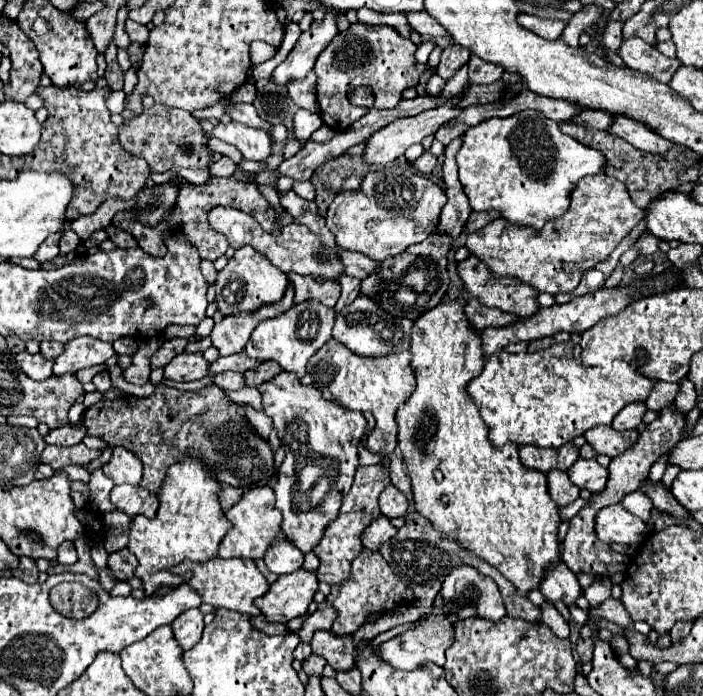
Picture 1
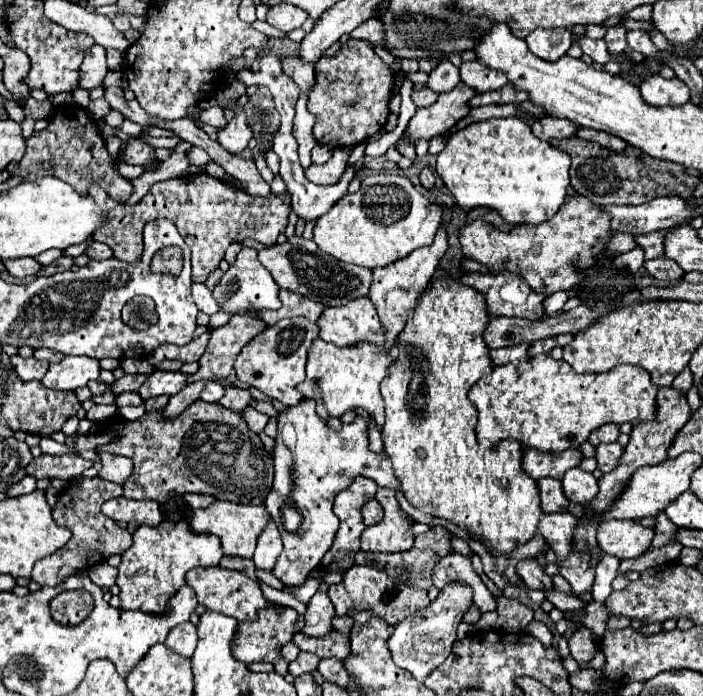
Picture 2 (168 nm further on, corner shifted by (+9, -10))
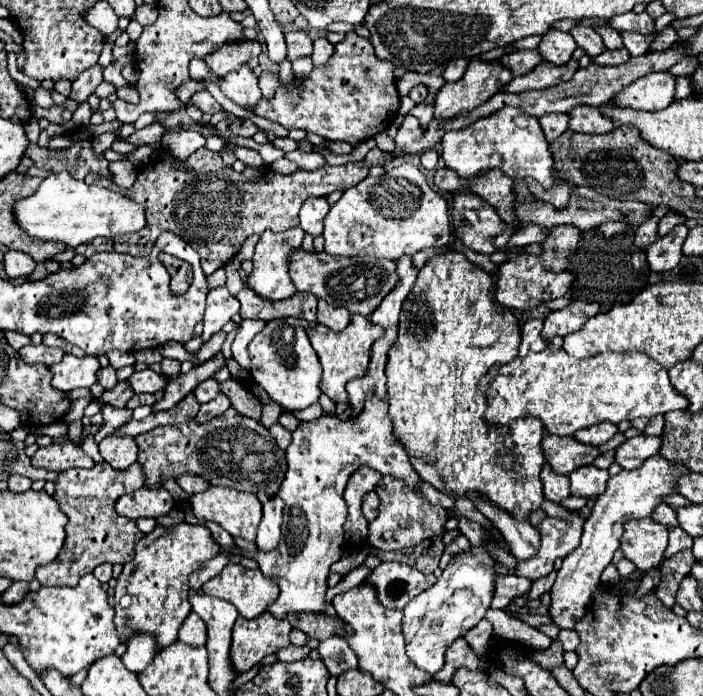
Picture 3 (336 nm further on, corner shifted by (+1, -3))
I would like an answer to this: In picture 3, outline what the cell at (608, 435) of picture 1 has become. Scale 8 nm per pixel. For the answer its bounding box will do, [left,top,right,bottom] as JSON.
[614,437,662,469]

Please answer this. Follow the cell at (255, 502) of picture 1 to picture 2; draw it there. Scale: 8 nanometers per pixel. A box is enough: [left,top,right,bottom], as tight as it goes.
[190,500,270,558]

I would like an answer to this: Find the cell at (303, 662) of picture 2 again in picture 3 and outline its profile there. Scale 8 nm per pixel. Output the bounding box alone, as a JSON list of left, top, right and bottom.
[276,645,310,663]

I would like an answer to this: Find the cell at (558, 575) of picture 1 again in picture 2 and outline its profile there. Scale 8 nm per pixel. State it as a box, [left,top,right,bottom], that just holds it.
[516,558,554,590]

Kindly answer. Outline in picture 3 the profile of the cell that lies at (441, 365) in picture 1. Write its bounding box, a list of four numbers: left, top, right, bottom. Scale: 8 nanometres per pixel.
[388,251,544,519]

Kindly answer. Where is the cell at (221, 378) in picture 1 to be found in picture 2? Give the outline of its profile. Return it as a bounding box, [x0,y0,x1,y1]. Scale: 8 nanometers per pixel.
[200,382,224,402]

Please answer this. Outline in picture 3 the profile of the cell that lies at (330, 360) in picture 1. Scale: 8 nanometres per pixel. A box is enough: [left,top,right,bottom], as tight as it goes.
[308,315,384,403]

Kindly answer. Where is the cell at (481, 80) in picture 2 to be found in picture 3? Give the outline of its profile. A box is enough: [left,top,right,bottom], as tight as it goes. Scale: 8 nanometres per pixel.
[498,49,542,77]

